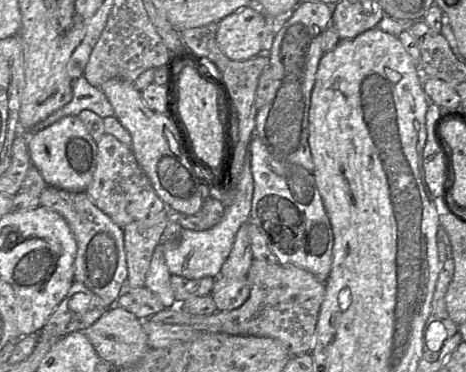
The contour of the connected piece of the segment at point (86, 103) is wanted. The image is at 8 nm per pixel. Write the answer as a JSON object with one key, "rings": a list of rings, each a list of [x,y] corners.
{"rings":[[[83,75],[75,80],[72,92],[73,98],[68,104],[33,126],[28,132],[23,133],[28,137],[29,134],[38,132],[65,116],[78,116],[85,109],[93,111],[103,119],[115,115],[114,109],[103,91],[90,85]]]}

